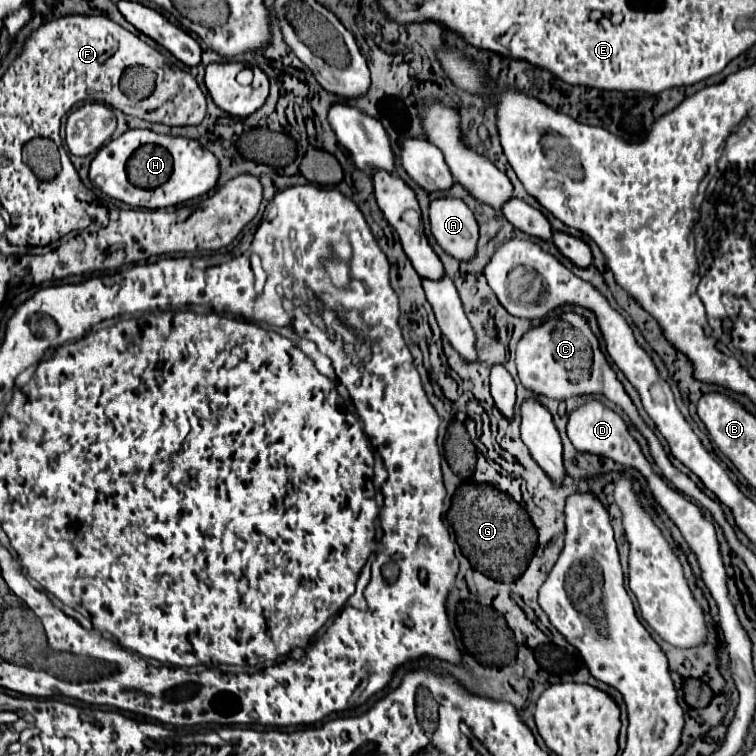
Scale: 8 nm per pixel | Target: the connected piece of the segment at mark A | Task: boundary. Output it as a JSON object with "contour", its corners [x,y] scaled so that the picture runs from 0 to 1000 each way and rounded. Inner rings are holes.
{"contour":[[[577,262],[569,267],[569,304],[587,333],[606,344],[622,344],[630,333],[632,296],[624,278],[608,262]]]}

